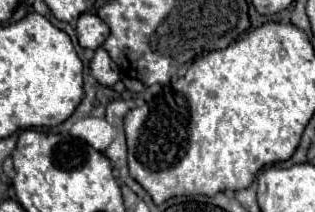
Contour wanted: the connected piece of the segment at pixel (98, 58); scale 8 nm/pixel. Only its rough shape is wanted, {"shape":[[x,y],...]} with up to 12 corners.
{"shape":[[103,48],[95,50],[89,68],[103,86],[121,78],[119,66]]}

